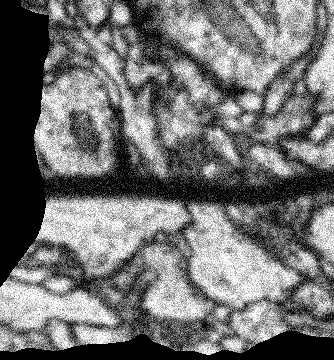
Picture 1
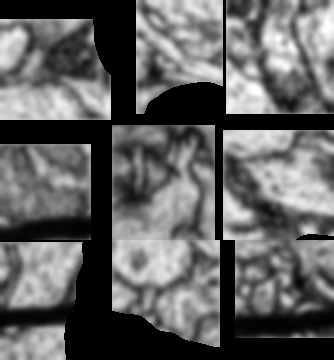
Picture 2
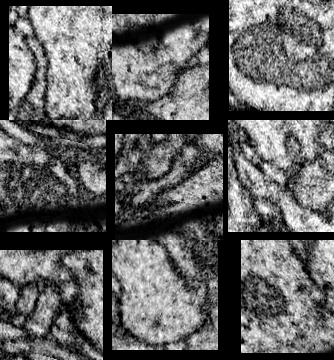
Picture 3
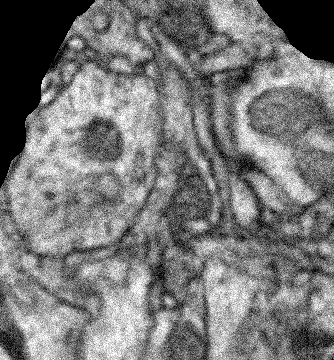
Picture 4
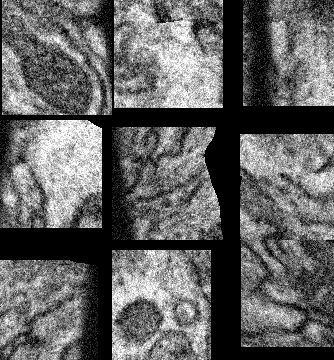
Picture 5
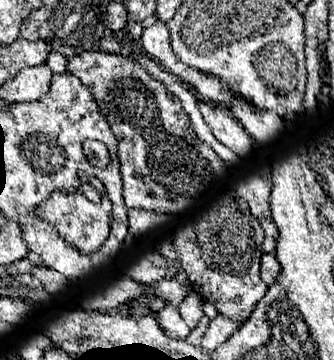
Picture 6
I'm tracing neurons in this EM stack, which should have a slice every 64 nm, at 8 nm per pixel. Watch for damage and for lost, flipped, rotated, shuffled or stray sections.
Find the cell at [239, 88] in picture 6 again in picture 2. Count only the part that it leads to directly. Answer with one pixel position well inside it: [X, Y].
[20, 158]

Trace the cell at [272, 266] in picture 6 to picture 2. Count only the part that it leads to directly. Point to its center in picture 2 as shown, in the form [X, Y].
[163, 63]

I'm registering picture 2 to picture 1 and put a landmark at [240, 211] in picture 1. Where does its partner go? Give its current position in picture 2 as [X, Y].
[272, 84]

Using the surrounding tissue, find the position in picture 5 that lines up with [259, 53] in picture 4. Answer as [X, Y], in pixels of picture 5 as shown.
[29, 313]

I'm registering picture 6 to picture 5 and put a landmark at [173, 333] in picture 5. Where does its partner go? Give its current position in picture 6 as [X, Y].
[84, 174]

